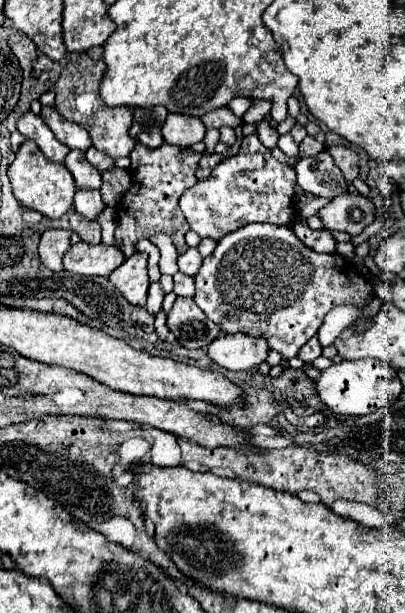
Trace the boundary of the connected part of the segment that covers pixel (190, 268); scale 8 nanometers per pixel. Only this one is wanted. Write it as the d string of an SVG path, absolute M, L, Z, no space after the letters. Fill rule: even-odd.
M189 248L185 254L179 256L179 270L183 274L189 274L189 276L195 276L199 272L199 266L203 264L203 256L199 254L197 248Z

